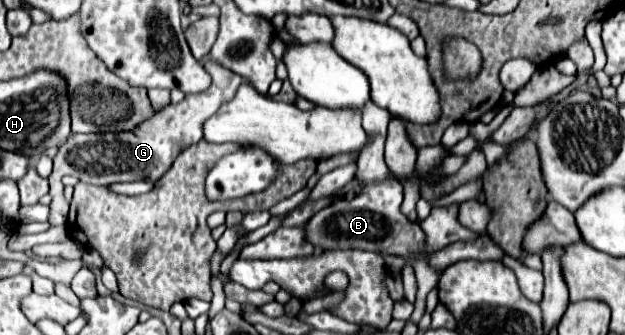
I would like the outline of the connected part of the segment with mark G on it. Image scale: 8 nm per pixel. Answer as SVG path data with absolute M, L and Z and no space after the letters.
M203 57L203 67L207 69L207 73L211 75L211 85L209 89L197 93L197 95L185 95L185 99L181 103L177 103L175 107L165 107L161 113L153 115L147 123L143 123L143 127L137 127L131 133L71 133L69 139L65 143L59 145L57 155L55 155L55 169L49 177L49 185L51 185L51 217L49 223L51 225L65 225L67 223L67 215L63 213L63 201L59 195L59 189L63 189L61 185L61 177L63 175L75 175L81 181L93 183L93 185L113 185L119 181L139 181L139 179L153 179L157 181L167 167L171 167L171 163L175 161L175 155L179 155L179 151L183 151L183 147L197 143L203 135L203 123L219 109L219 103L223 103L223 99L231 99L231 95L235 95L235 87L239 87L241 79L239 75L235 75L233 71L225 69L223 65L219 65L217 61Z

